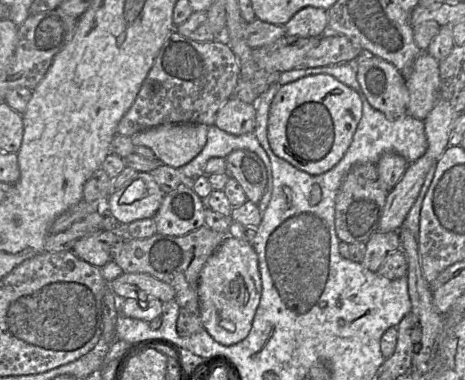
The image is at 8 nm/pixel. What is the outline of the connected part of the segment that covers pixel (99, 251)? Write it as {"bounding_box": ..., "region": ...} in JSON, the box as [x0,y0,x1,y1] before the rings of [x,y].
{"bounding_box":[73,228,124,268],"region":[[[124,228],[121,231],[98,231],[79,239],[73,253],[82,260],[102,268],[112,260],[111,247],[124,239]]]}

